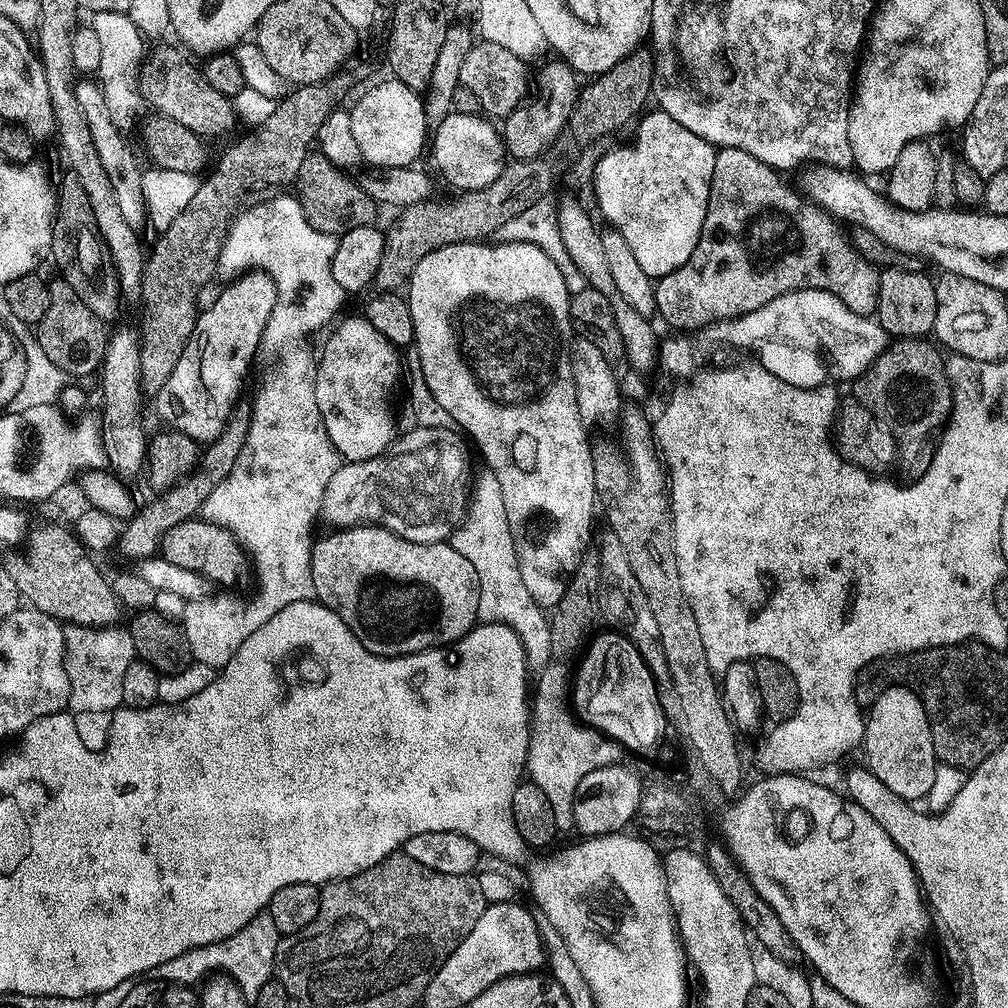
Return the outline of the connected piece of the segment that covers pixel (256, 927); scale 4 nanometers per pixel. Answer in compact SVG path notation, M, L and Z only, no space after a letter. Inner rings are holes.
M265 910L259 916L255 916L246 926L242 926L242 930L238 930L238 934L234 934L222 942L214 942L210 946L191 948L186 954L158 965L150 976L153 980L170 980L174 984L192 986L195 985L195 980L203 981L210 973L221 970L235 980L244 996L254 998L258 994L258 990L262 990L266 981L273 979L276 951L281 939L278 926L274 926L274 918L270 918L270 914Z

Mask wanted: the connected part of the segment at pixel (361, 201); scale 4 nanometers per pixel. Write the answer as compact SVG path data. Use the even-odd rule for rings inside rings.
M317 155L316 160L306 159L302 162L300 171L294 183L294 192L300 201L302 210L317 230L337 238L350 230L358 230L358 226L366 226L375 221L378 205L376 201L364 193L363 187L351 180L349 173L343 168L334 166L322 155Z

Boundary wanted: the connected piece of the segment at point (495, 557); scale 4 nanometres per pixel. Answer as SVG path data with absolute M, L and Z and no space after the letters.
M484 470L480 477L475 477L474 487L470 492L470 503L466 508L466 515L459 528L450 537L452 547L458 550L474 566L474 570L480 579L480 598L478 600L478 617L486 624L505 624L518 634L518 638L524 647L524 654L528 658L529 669L549 668L540 676L540 681L534 684L534 699L530 704L530 731L528 734L528 763L526 765L527 775L531 783L546 794L550 806L554 806L554 822L557 831L571 831L575 824L573 822L574 794L578 790L578 782L590 774L590 770L602 770L602 766L621 763L621 744L612 737L605 735L599 729L589 726L587 723L579 724L577 713L570 707L570 676L563 663L550 663L550 623L545 609L530 598L530 590L526 588L526 582L522 580L522 570L518 564L516 543L510 530L510 522L506 518L506 502L502 502L502 486L498 486L498 478L495 472Z

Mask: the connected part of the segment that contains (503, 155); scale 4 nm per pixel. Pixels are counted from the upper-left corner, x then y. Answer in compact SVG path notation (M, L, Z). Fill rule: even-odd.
M453 112L442 121L433 133L434 158L439 170L459 191L482 189L504 172L508 160L507 149L499 127L483 115Z

